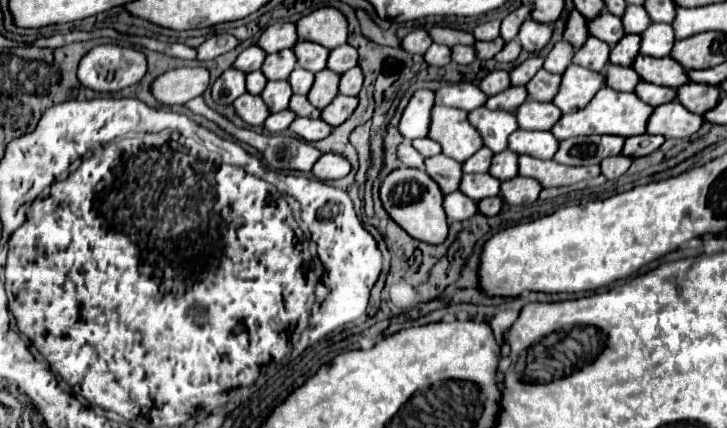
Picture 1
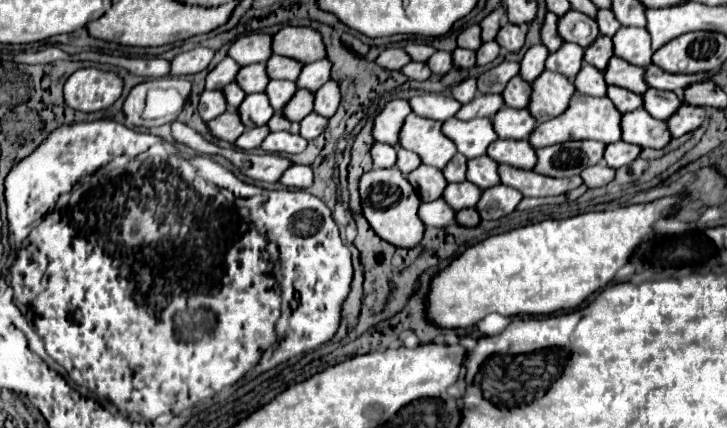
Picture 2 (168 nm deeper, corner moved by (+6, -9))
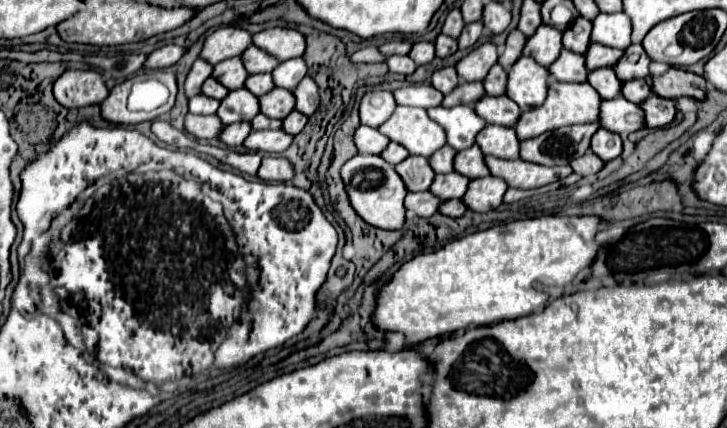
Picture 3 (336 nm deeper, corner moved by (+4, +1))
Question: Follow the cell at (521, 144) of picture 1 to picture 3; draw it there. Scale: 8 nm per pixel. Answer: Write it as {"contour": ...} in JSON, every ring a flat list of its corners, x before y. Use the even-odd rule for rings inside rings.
{"contour":[[486,126,482,130,482,134,478,134,476,144,482,148,484,154,490,154,496,158,516,160,520,156,520,140,518,140,514,128]]}

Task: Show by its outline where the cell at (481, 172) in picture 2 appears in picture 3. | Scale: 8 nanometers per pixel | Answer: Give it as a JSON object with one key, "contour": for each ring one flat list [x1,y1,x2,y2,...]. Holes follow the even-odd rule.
{"contour":[[474,144,472,148,462,150,458,154,458,158,456,158,456,170,460,174,468,176,470,180,482,178,482,176,488,176,490,174,490,170,488,170,488,166,484,162,484,154,482,154,482,150,480,150,478,144]]}

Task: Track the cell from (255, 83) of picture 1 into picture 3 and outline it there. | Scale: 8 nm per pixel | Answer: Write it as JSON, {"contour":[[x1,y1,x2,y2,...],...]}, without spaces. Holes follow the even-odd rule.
{"contour":[[208,78,208,80,204,82,204,86,202,86,202,94,210,96,210,98,218,98,218,100,226,98,228,92,230,92,230,90,228,90,220,80,216,80,216,78]]}

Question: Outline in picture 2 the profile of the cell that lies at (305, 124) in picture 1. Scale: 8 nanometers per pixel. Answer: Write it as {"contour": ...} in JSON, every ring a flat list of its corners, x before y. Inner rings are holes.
{"contour":[[272,132,264,138,264,144,260,144,260,150,268,154,298,154,308,146,308,142,290,132]]}

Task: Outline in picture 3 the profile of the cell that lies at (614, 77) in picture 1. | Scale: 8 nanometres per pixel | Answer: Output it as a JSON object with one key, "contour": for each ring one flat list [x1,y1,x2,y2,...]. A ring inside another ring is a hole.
{"contour":[[562,50,558,62,550,66,550,74,560,82,586,82,586,58,582,54,574,54,570,50]]}

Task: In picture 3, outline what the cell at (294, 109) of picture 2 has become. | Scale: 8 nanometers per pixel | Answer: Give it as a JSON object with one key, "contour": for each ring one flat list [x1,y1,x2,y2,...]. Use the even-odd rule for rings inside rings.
{"contour":[[274,88,268,94,260,96,262,112,270,118,280,118,280,120,284,120,294,110,294,102,296,102,294,92,286,88]]}

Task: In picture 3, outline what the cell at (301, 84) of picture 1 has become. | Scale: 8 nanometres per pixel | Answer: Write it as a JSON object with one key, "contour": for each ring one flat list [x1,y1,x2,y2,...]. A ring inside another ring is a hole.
{"contour":[[256,74,256,76,250,76,250,78,246,80,246,88,252,90,254,94,262,96,262,94,274,90,276,84,274,84,274,80,272,80,270,74]]}

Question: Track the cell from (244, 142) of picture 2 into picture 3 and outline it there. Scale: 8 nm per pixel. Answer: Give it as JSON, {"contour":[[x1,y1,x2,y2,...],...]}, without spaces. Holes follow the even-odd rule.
{"contour":[[250,122,230,124,230,126,224,126,224,130,222,130,222,134,220,134,220,140,226,142,228,146,242,146,242,142,248,138,250,132,252,132]]}

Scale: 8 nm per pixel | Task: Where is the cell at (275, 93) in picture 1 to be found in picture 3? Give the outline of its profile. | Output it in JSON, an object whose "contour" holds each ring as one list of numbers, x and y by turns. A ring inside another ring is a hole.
{"contour":[[248,88,234,90,220,102,218,116,222,118,224,124,234,124,234,122,244,122,252,120,260,112,260,100,254,96]]}

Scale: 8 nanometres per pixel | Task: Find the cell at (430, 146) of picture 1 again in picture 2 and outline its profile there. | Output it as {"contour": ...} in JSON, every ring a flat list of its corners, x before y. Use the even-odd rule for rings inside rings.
{"contour":[[398,148,398,160,396,160,396,168,400,168,404,174,412,172,412,168,418,168,422,162,418,160,418,156,410,150,402,150]]}

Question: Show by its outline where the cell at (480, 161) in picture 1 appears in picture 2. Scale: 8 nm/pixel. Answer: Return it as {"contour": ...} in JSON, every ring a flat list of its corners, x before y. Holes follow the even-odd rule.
{"contour":[[456,154,444,168,442,174,446,178,446,182,464,182,466,180,466,156]]}

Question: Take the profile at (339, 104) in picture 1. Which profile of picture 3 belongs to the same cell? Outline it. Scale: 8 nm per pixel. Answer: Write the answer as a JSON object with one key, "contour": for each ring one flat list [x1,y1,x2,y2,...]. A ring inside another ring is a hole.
{"contour":[[294,110,290,116,284,118,284,126,282,126,282,128,284,128,288,134,298,134,298,132,306,126,306,122,308,122,308,116,302,114,302,112,298,112,298,110]]}

